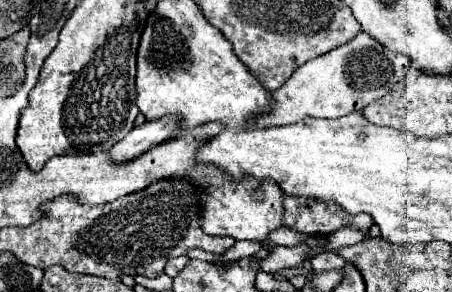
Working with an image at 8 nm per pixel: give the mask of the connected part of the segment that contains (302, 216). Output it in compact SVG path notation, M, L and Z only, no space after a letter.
M284 193L282 225L306 235L330 235L344 225L360 227L368 233L372 217L368 213L350 215L336 203L324 203L318 199L304 199Z

